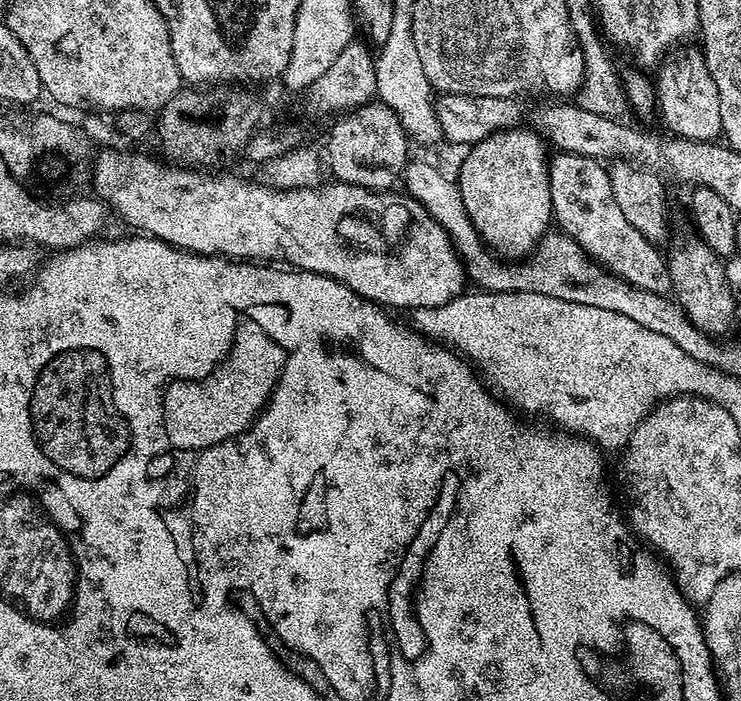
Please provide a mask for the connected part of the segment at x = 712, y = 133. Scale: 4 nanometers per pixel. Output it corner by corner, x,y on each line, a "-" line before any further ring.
680,46
665,55
658,64
660,73
654,76
658,116
664,119
673,137
700,142
716,142
722,136
722,106
718,102
718,86
710,78
710,70
699,47

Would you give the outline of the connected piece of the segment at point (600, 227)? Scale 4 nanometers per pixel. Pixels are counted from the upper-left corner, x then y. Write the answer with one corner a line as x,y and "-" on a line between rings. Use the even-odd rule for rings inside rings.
561,152
549,161
553,219
598,264
638,288
667,295
671,291
667,259
626,220
614,200
609,169
603,166
599,159

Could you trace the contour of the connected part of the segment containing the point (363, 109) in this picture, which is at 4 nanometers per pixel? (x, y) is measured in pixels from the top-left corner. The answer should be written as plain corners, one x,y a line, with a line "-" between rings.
369,102
344,112
336,121
328,132
328,156
326,152
333,177
339,183
360,185
372,191
391,189
410,158
410,141
394,110
381,102

